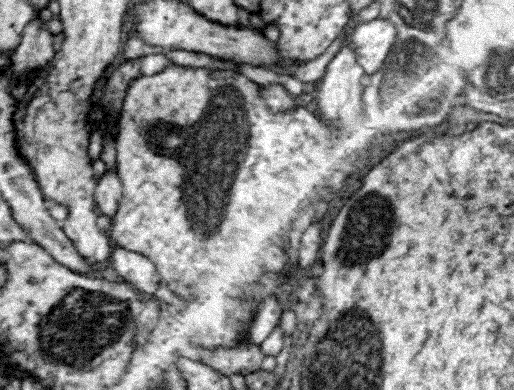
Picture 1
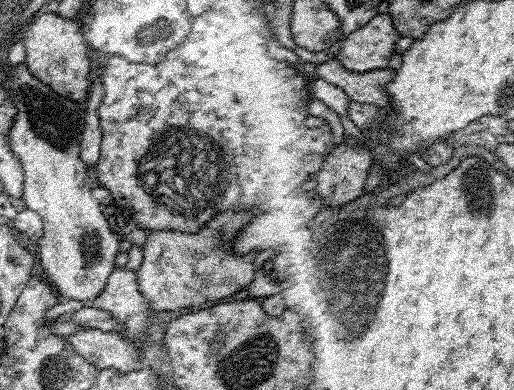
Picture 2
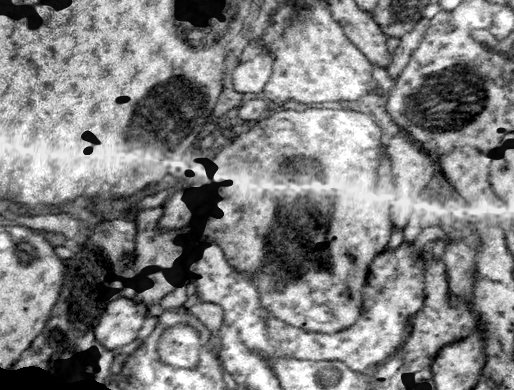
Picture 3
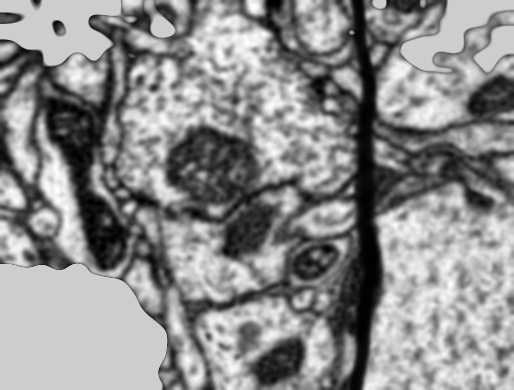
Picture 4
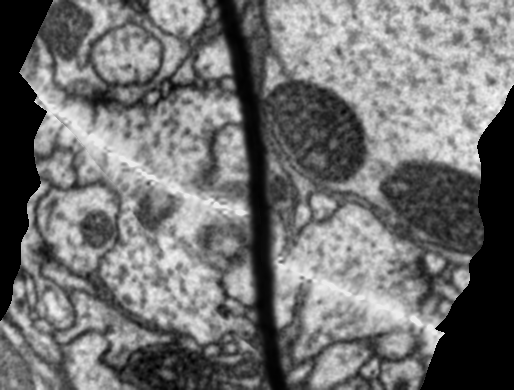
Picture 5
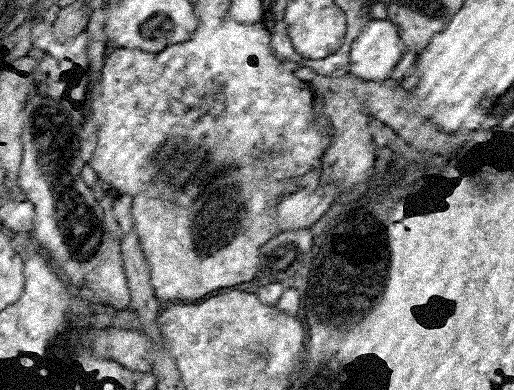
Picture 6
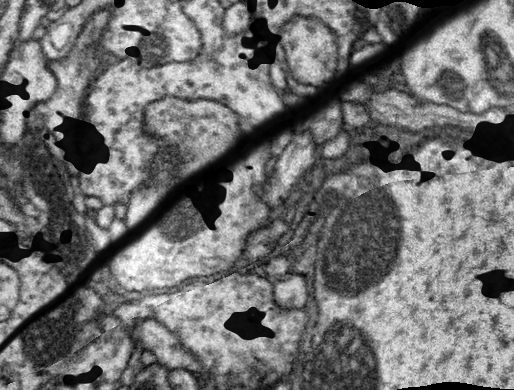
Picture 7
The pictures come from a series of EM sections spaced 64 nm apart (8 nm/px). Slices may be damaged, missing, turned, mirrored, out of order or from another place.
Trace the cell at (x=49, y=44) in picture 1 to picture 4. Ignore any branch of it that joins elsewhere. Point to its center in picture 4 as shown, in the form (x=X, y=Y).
(x=19, y=111)

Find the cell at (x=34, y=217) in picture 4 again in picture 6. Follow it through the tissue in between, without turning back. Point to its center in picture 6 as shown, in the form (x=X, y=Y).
(x=18, y=217)

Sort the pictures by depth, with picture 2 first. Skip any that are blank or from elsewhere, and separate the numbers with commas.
2, 4, 6, 5, 7, 3, 1

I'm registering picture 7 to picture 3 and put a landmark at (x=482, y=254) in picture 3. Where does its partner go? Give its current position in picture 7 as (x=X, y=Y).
(x=27, y=198)

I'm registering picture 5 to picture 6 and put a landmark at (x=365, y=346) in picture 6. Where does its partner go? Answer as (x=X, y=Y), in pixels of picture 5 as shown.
(x=402, y=148)

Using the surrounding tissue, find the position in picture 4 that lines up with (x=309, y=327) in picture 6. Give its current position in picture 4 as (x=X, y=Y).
(x=341, y=331)

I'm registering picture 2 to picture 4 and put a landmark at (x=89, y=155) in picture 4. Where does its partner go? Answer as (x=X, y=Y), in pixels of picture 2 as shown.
(x=70, y=158)

